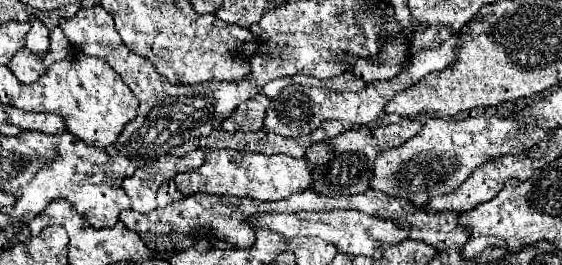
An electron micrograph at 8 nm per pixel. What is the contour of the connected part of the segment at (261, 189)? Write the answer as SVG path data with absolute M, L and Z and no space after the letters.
M204 150L206 162L186 174L174 178L176 188L182 194L208 192L220 196L238 196L238 198L256 198L262 202L284 200L290 194L302 192L312 184L312 164L306 158L292 158L282 154L252 154L252 152L234 152L234 150Z

